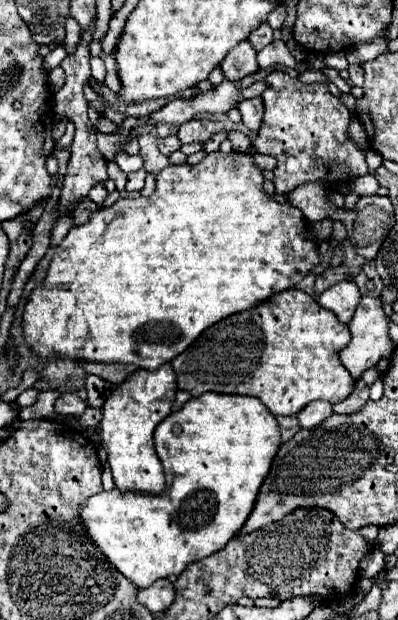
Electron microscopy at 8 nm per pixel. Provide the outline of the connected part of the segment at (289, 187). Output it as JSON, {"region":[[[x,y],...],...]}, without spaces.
{"region":[[[270,72],[266,82],[268,88],[262,94],[264,118],[252,148],[276,158],[276,168],[272,172],[278,194],[290,194],[294,188],[308,182],[328,186],[330,176],[336,186],[338,182],[350,182],[368,172],[364,152],[348,138],[352,114],[324,84],[302,84],[286,72]]]}

